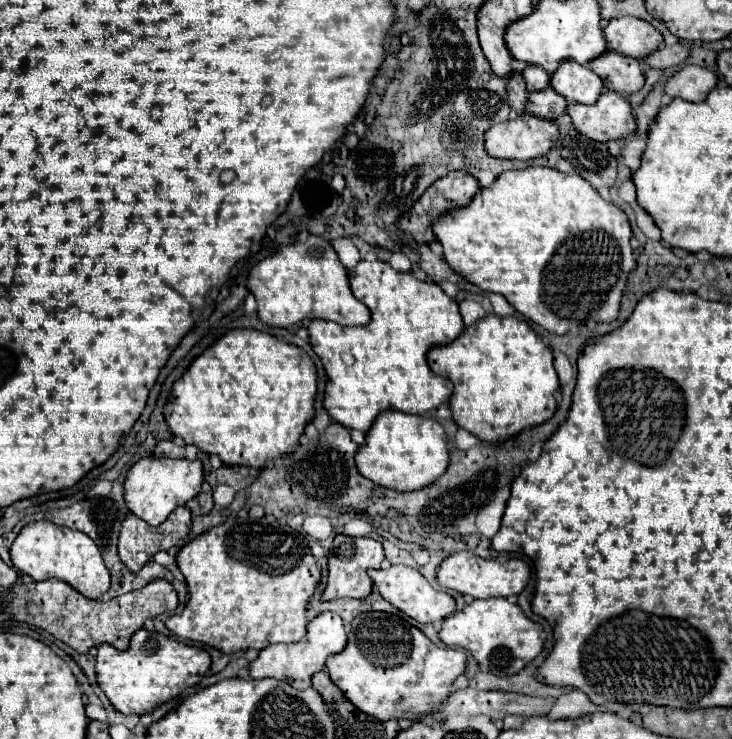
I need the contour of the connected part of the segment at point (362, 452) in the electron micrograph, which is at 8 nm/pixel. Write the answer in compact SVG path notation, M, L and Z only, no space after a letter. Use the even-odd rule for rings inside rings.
M387 410L375 418L373 426L365 434L365 442L355 454L355 464L361 476L397 492L425 488L447 470L447 460L447 436L435 418L395 410Z

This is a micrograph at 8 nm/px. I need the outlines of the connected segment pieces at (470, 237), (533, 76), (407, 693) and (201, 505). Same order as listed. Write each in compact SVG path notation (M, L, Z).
M529 166L523 170L507 170L503 174L497 176L497 180L487 186L481 188L473 200L467 206L461 208L453 208L447 214L439 216L433 222L433 234L435 238L441 242L443 246L443 258L445 262L451 266L453 272L459 272L459 276L463 276L467 282L479 286L485 292L495 292L507 298L507 302L525 318L533 320L535 324L543 326L547 332L551 334L565 334L573 328L585 326L585 324L597 324L597 322L613 322L619 314L619 306L621 306L621 294L627 282L629 272L635 268L635 258L633 258L633 248L629 244L631 240L631 226L629 220L625 216L625 212L621 208L617 208L615 204L603 200L593 188L591 184L587 184L587 180L583 180L579 174L565 174L559 172L555 168L543 168L543 166Z
M525 66L525 70L521 72L527 84L527 92L537 92L549 86L549 74L539 68L539 66Z
M363 612L351 622L347 648L327 658L329 678L339 686L345 698L361 712L375 716L377 720L409 718L415 720L423 714L437 714L445 708L451 694L451 684L465 672L465 652L457 648L435 646L419 628L411 626L405 618L387 612Z
M205 490L205 492L201 492L199 496L195 496L195 500L189 500L189 502L187 502L187 508L189 508L195 516L205 516L205 514L209 514L211 508L213 508L211 490Z

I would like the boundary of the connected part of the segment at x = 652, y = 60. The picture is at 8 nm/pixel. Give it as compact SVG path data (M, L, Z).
M681 42L673 44L673 46L659 46L655 52L651 52L649 56L641 58L641 62L649 64L655 70L665 70L671 66L677 66L681 62L685 62L685 58L689 56L689 48L683 46Z

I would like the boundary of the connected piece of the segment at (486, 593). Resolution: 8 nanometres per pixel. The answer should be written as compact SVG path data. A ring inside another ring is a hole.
M455 552L449 558L445 558L437 570L437 582L443 588L455 590L455 592L465 594L465 596L469 594L473 598L493 598L493 596L507 598L511 594L521 594L529 576L531 576L529 566L519 558L499 562L499 560L479 558L473 552Z

